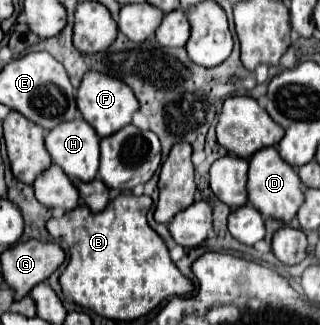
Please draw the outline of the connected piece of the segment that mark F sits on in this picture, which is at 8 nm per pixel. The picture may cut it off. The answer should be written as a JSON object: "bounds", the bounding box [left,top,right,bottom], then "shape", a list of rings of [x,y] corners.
{"bounds":[76,72,140,138],"shape":[[[86,72],[84,74],[84,80],[78,88],[76,102],[78,102],[78,110],[82,112],[82,118],[86,122],[90,122],[90,126],[96,130],[96,134],[100,138],[114,134],[122,126],[128,126],[132,122],[132,114],[140,108],[138,98],[130,90],[130,86],[126,86],[124,82],[120,82],[116,78],[104,76],[100,72]]]}

